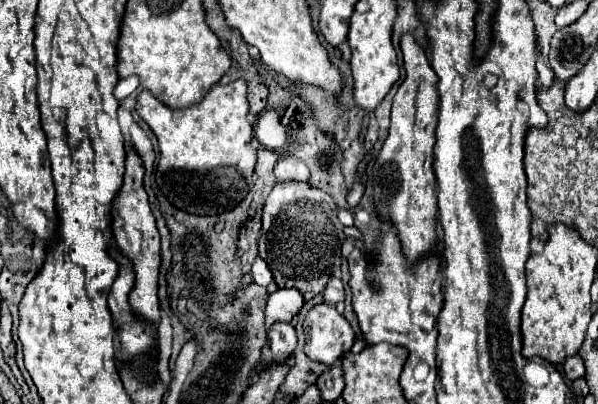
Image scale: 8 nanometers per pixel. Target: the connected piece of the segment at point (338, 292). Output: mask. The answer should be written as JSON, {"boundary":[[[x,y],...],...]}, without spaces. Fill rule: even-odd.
{"boundary":[[[332,277],[330,283],[326,285],[326,289],[322,291],[322,297],[326,303],[330,305],[336,305],[340,301],[344,301],[344,287],[342,287],[342,281],[338,277]]]}

